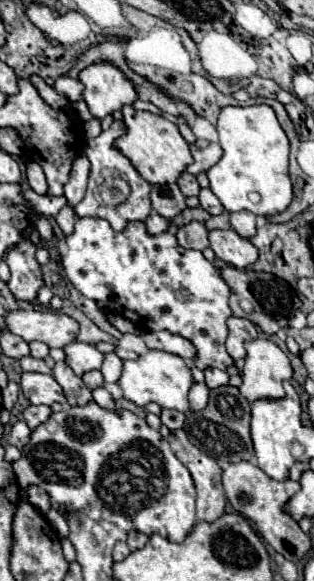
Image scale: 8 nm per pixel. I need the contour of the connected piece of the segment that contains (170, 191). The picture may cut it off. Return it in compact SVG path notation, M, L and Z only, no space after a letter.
M177 183L153 185L153 189L151 189L151 205L161 217L171 221L173 217L177 217L185 209L185 197L179 191Z

